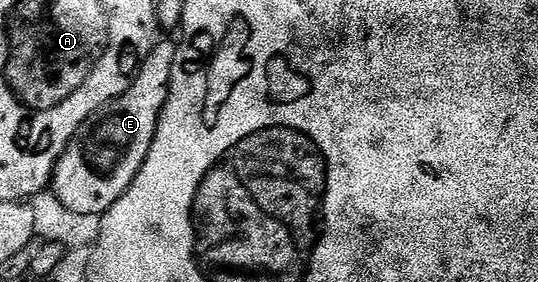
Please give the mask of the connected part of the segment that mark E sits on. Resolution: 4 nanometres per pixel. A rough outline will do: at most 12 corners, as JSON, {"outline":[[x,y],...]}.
{"outline":[[177,44],[57,159],[51,191],[101,216],[135,182],[169,97]]}

